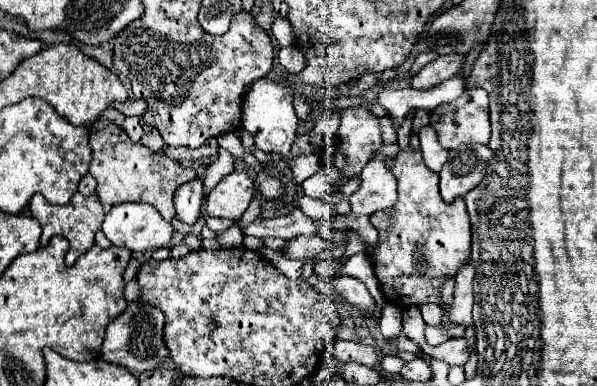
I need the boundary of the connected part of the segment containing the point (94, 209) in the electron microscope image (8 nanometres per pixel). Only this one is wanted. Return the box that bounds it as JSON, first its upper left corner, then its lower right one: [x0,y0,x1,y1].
[30,192,104,266]

